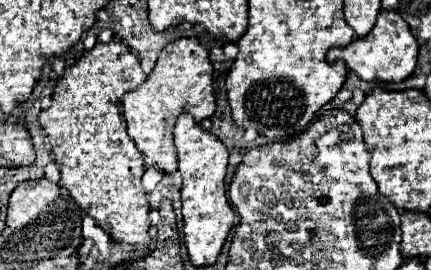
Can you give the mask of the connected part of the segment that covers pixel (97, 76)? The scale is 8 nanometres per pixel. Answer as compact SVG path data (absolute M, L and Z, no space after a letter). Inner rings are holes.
M96 42L92 50L88 50L80 60L76 60L72 66L66 68L62 78L58 80L54 94L52 94L52 106L40 112L40 126L50 138L54 162L60 168L60 184L68 190L70 198L96 220L100 228L104 228L114 242L120 242L124 246L140 248L150 244L150 220L148 220L148 202L144 188L140 184L140 178L144 174L144 160L140 156L140 150L132 144L132 140L126 134L124 118L120 110L122 96L134 88L138 88L146 80L146 74L140 68L138 58L124 46L122 42Z

